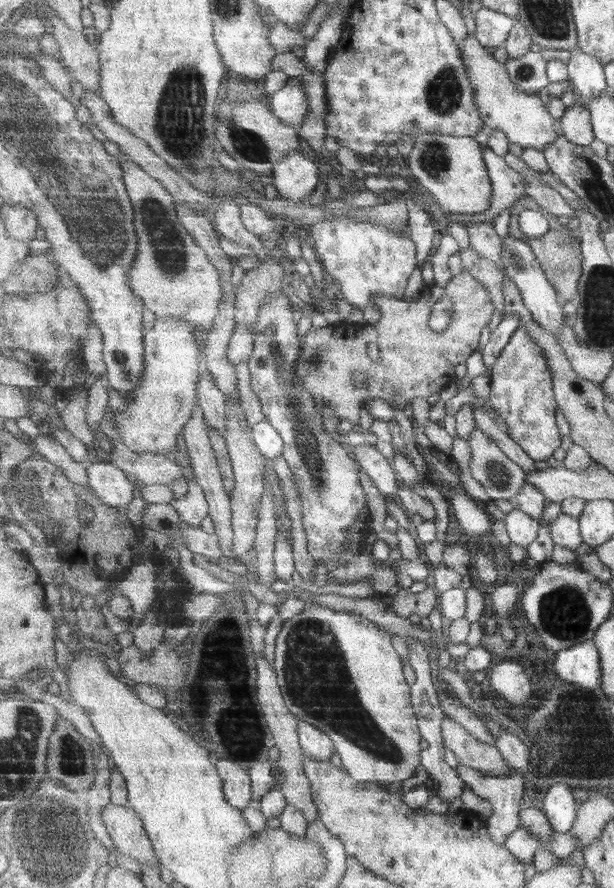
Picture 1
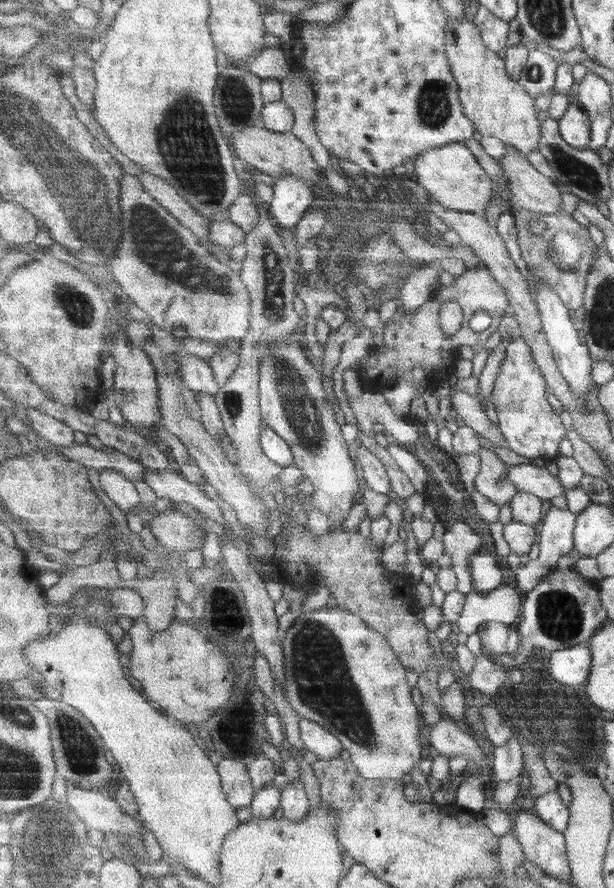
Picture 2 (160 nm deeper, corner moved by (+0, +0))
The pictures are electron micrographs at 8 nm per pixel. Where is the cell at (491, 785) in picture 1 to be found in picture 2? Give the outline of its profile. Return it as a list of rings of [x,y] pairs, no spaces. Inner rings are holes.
[[[513,737],[507,746],[499,746],[495,749],[495,784],[521,777],[523,764],[525,762],[522,745],[516,737]]]

